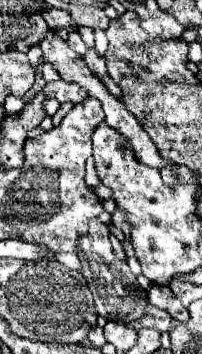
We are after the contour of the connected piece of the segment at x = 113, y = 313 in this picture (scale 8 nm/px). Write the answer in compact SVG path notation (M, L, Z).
M93 219L89 223L89 231L81 235L79 239L79 261L81 261L81 273L87 279L87 285L95 297L97 313L107 321L119 321L127 327L135 327L135 321L141 321L143 327L155 327L159 331L169 331L171 317L159 311L157 307L151 307L145 291L139 287L137 277L131 273L127 261L119 259L113 253L113 247L109 243L109 229L103 221Z

